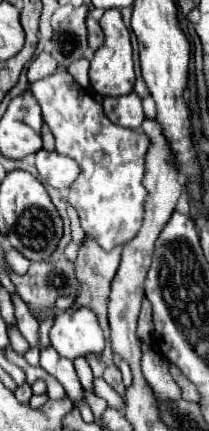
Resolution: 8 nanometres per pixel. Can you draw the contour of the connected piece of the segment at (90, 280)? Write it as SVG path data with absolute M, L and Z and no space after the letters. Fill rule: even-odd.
M85 236L85 240L81 242L81 248L79 248L79 254L77 254L77 260L75 260L75 266L77 266L77 278L81 280L81 294L77 298L73 308L85 307L89 310L93 310L97 314L97 320L99 320L99 326L105 334L105 350L99 354L101 362L113 362L113 352L111 352L111 346L109 346L109 326L107 326L107 298L109 298L109 286L111 286L111 280L119 268L119 262L121 262L121 250L123 246L115 246L113 250L103 250L95 238L91 236Z

